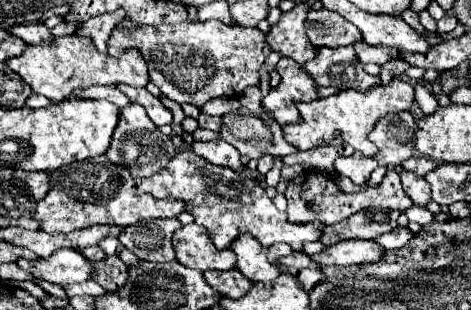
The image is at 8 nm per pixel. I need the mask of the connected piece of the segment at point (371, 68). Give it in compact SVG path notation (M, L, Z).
M357 43L353 45L359 61L363 63L363 69L369 75L379 75L385 61L397 59L399 51L397 49L389 49L389 47L373 47L373 45L365 45L365 43Z

